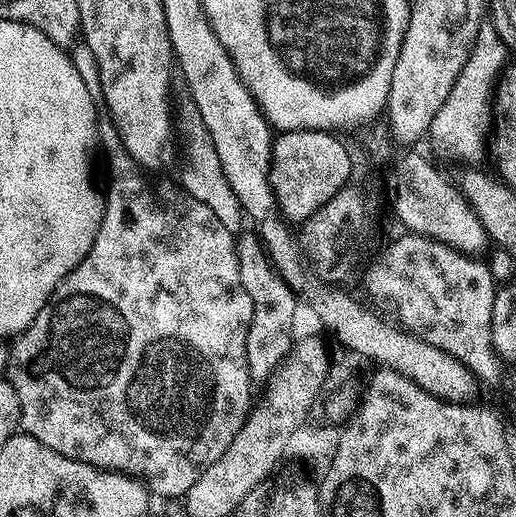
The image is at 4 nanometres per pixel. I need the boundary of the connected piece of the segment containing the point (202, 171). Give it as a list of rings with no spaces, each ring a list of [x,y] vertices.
[[[189,97],[183,98],[182,104],[177,104],[176,115],[186,126],[186,132],[181,132],[180,139],[186,142],[186,172],[180,178],[182,190],[188,192],[196,201],[201,201],[212,209],[212,214],[217,217],[229,231],[237,232],[238,226],[244,223],[244,212],[236,193],[232,193],[232,185],[228,185],[228,177],[224,177],[224,169],[220,165],[220,157],[216,157],[216,145],[212,145],[212,137],[200,117],[200,109]]]

